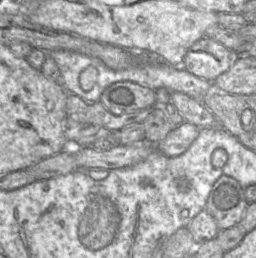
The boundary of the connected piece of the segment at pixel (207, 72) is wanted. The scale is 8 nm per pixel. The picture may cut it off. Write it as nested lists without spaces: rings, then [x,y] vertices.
[[[204,36],[188,49],[182,67],[197,77],[213,82],[233,65],[235,53]]]

